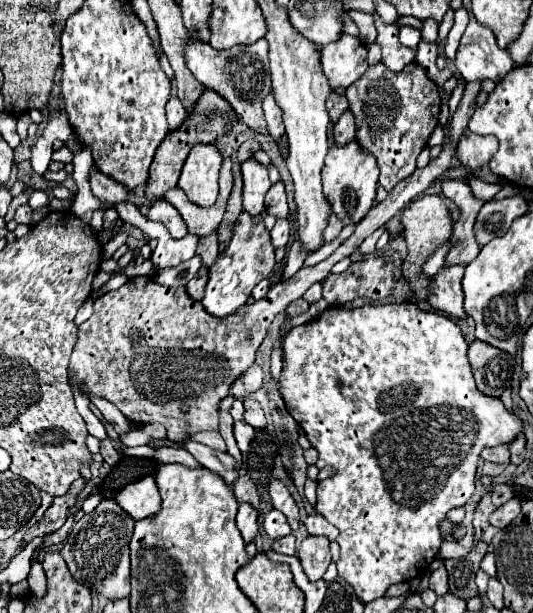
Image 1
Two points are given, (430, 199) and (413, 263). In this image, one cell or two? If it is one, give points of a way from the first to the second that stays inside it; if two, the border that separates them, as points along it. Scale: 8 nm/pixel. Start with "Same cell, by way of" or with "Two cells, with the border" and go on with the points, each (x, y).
Same cell, by way of (421, 225)

